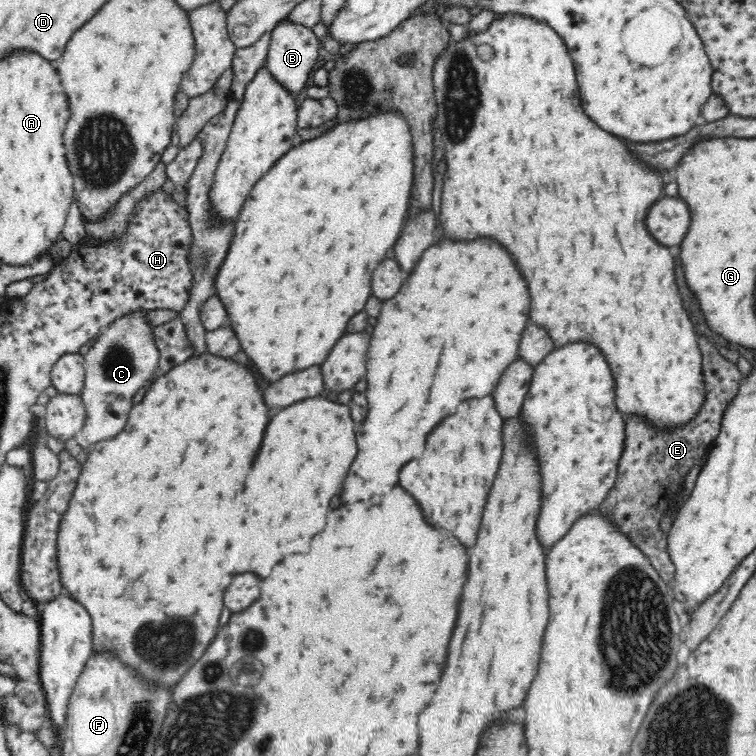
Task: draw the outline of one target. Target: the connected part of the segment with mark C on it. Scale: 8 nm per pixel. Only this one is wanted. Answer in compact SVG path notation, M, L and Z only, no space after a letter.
M134 310L101 330L84 355L85 380L81 399L86 409L84 426L74 434L82 448L92 447L100 441L120 434L126 426L128 412L133 407L133 396L153 378L159 364L159 352L153 335L153 324L146 319L146 310Z

